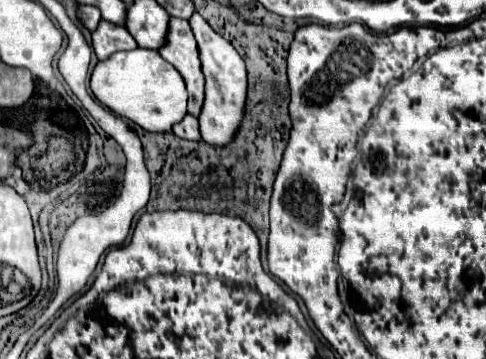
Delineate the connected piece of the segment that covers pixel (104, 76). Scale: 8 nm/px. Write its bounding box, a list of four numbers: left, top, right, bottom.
[91,47,187,133]

